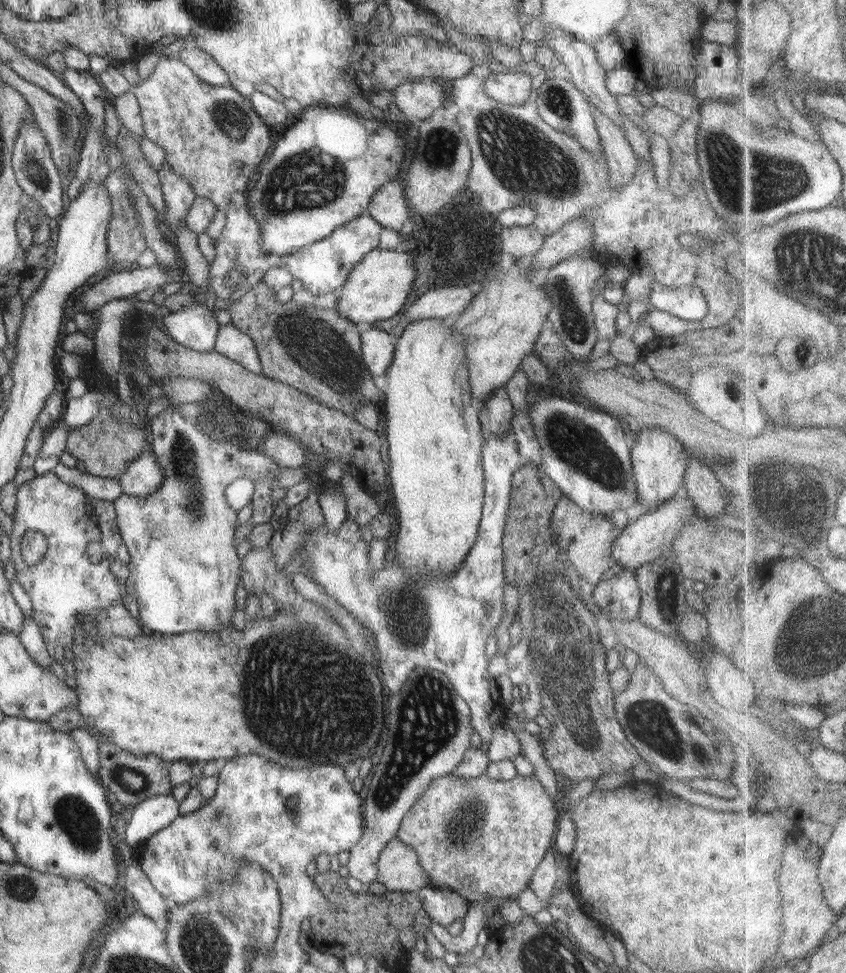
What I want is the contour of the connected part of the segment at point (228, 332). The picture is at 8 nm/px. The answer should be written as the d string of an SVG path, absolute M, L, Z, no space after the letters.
M231 322L227 325L219 325L214 352L238 362L256 374L263 374L261 360L252 337L240 331Z

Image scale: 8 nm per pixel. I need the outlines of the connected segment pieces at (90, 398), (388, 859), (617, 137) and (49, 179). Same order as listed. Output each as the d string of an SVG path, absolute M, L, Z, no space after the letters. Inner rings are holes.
M89 390L82 398L66 398L64 418L60 424L66 431L72 431L80 426L89 424L94 417L100 414L100 403L102 403L101 392Z
M398 837L392 838L390 842L384 847L380 853L378 862L378 876L377 881L381 882L386 890L396 895L403 893L415 894L418 889L424 888L428 885L428 875L420 864L420 857L412 847L400 841Z
M592 105L592 114L596 122L596 130L602 140L602 148L608 159L608 175L610 187L620 187L630 183L636 173L639 160L634 154L625 133L608 115L604 115L598 107Z
M34 119L26 120L20 124L20 134L14 142L14 154L12 154L11 160L20 188L34 198L50 219L57 220L59 215L64 212L62 210L64 208L62 201L64 191L60 183L62 176L52 160L49 144Z

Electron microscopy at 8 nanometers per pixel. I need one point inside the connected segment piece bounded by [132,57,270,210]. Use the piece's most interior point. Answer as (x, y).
(212, 136)

